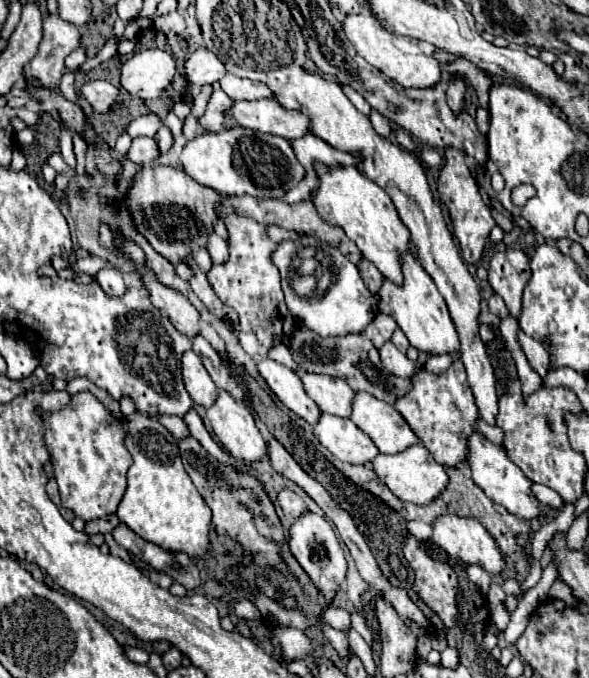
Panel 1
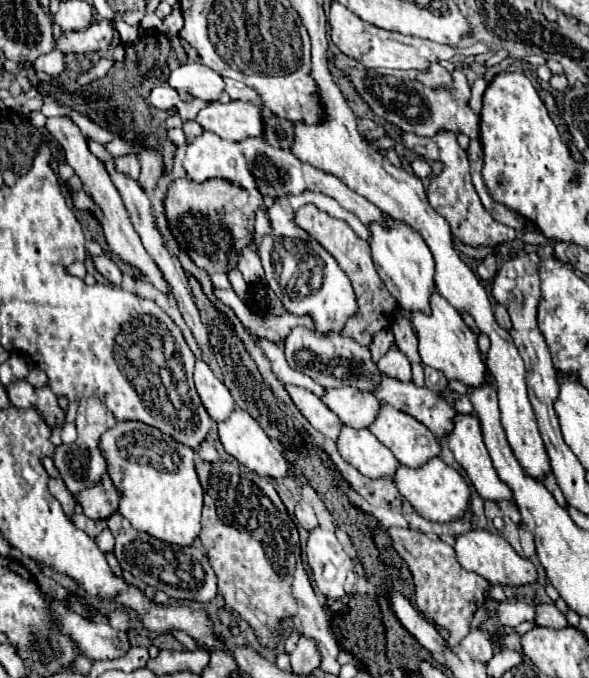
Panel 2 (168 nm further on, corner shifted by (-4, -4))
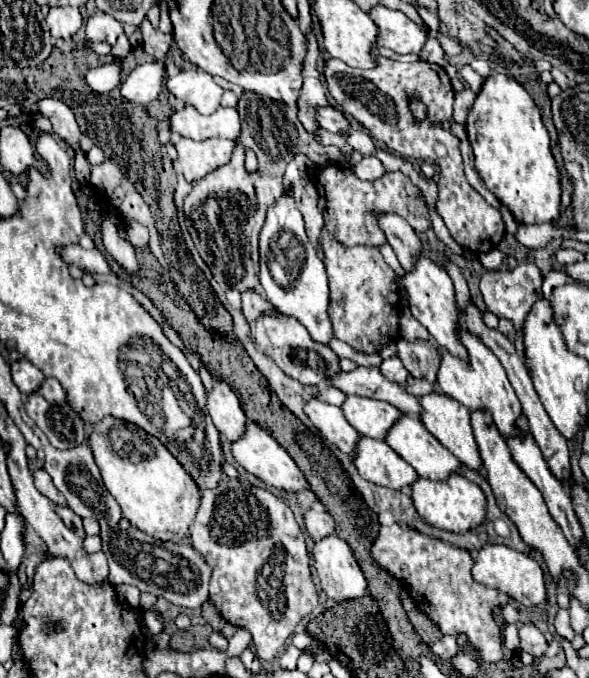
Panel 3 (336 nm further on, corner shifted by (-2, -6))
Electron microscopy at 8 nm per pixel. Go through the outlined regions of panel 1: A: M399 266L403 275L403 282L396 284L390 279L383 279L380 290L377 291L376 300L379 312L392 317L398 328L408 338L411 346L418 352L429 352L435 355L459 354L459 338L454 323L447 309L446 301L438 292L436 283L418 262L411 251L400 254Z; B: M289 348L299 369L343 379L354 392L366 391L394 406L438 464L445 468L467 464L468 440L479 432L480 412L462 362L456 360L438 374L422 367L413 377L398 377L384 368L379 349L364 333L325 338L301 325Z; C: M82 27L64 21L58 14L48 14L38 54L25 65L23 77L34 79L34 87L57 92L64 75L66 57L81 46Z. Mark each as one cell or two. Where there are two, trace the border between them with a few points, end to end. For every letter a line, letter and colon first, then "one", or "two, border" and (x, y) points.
A: one
B: two, border (413, 377), (412, 388), (392, 405)
C: one

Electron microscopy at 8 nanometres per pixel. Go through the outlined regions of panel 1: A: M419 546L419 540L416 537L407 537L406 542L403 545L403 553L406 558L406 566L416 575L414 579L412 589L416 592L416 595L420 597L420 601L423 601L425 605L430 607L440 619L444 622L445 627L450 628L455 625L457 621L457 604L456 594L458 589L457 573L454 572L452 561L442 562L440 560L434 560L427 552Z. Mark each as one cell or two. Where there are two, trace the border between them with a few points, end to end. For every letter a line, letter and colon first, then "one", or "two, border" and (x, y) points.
A: one

